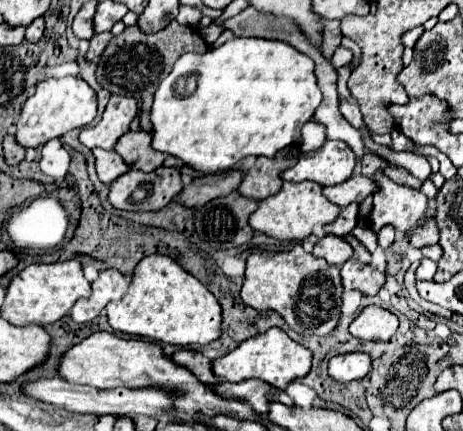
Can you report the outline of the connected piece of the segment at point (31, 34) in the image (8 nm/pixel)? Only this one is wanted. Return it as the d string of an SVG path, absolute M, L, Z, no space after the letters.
M37 17L37 19L25 29L25 39L27 39L27 41L39 41L41 35L43 35L43 29L45 29L45 21L43 21L43 17Z

